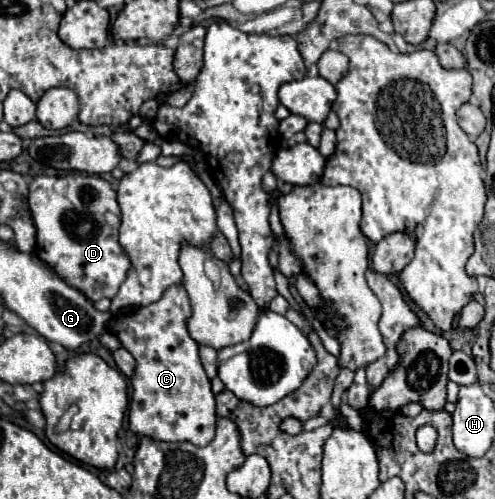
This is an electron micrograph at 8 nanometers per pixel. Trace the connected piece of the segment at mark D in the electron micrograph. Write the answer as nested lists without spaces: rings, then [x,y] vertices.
[[[91,174],[37,176],[29,184],[27,204],[37,230],[33,254],[47,262],[69,286],[89,296],[89,300],[113,298],[131,268],[131,260],[117,242],[119,230],[105,222],[105,212],[119,214],[113,186]]]

